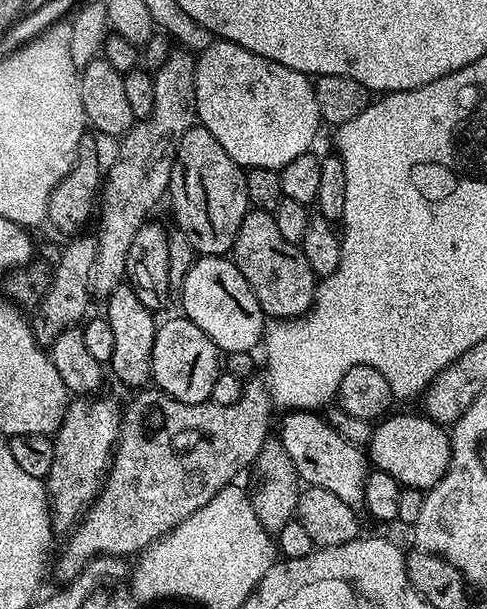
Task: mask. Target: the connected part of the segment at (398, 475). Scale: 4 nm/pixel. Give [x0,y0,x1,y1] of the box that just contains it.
[366,414,452,488]

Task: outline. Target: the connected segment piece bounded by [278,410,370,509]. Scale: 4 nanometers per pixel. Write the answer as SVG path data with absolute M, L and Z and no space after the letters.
M291 411L280 428L278 438L290 454L290 462L294 462L297 474L305 485L330 490L346 502L346 506L359 509L364 502L364 487L370 471L369 461L361 449L354 447L338 430L334 430L323 415L315 411Z

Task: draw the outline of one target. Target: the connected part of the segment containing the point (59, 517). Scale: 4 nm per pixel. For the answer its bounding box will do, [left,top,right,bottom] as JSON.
[46,398,121,529]

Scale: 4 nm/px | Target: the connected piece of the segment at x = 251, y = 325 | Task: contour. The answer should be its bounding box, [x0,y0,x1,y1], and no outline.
[180,256,266,353]

